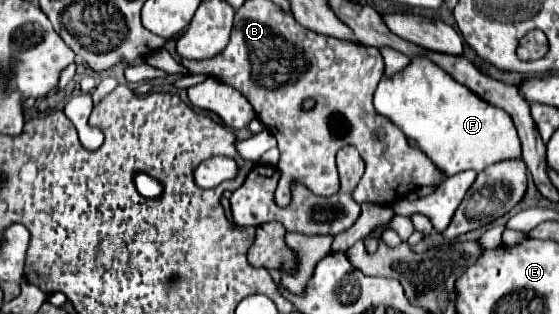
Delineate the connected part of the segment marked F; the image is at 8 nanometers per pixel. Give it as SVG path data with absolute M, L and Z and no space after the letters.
M412 58L410 66L398 76L382 78L374 92L374 108L400 128L408 140L416 140L418 148L444 176L462 170L482 172L490 164L522 158L512 118L502 108L490 106L470 88L456 82L428 58Z

